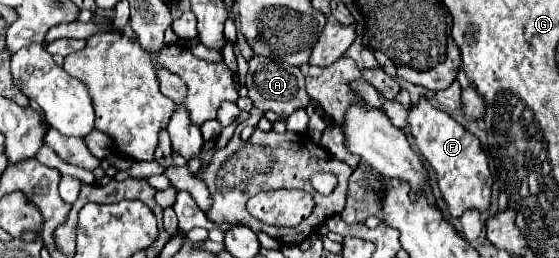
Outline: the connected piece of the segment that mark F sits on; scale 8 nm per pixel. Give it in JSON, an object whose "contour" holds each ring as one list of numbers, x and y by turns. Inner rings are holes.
{"contour":[[420,95,418,102,408,111,407,122,412,137,422,153,422,157,434,167,436,179,442,191,444,201,448,203,448,211,452,217,460,217,466,209,484,211,490,205,490,171,486,155,480,147,480,141,468,133,461,124,430,101],[426,100,426,103,424,102]]}

